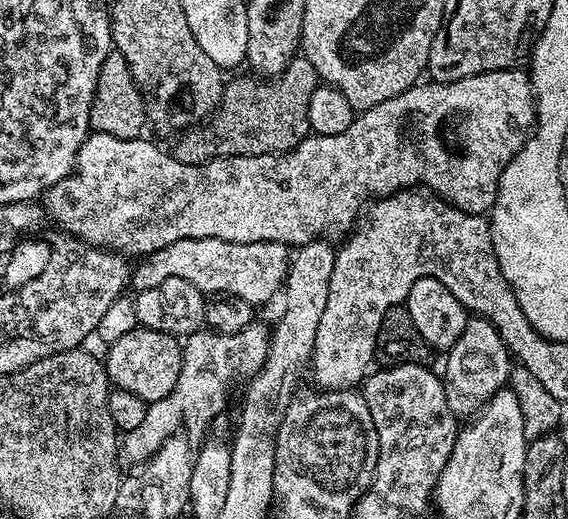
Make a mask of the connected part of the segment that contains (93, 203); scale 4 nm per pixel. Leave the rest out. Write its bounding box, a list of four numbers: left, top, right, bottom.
[46,67,536,257]

